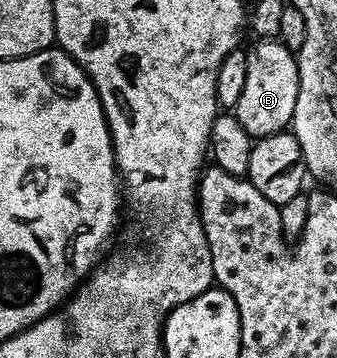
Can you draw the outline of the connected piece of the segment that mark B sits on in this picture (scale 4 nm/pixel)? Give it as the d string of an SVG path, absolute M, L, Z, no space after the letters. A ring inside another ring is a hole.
M258 39L253 43L255 45L249 46L246 55L248 75L244 92L232 112L240 119L240 123L244 123L244 131L248 131L252 139L257 139L283 132L291 124L300 79L295 50L289 49L278 39Z

